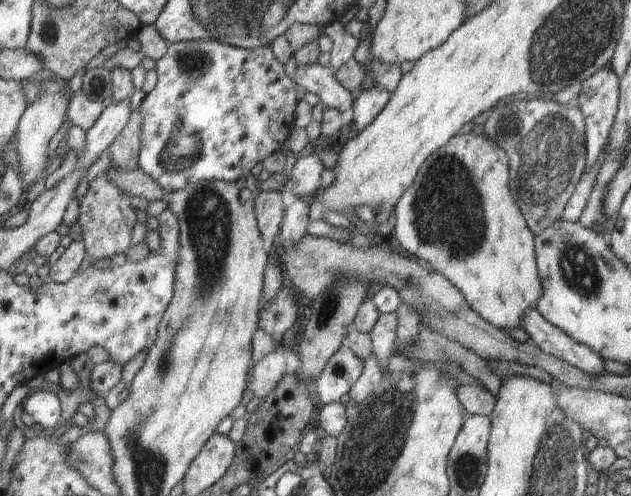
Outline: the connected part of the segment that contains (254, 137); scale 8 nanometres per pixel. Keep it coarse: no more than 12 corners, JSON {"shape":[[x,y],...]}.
{"shape":[[170,45],[139,167],[239,182],[294,130],[270,47]]}

